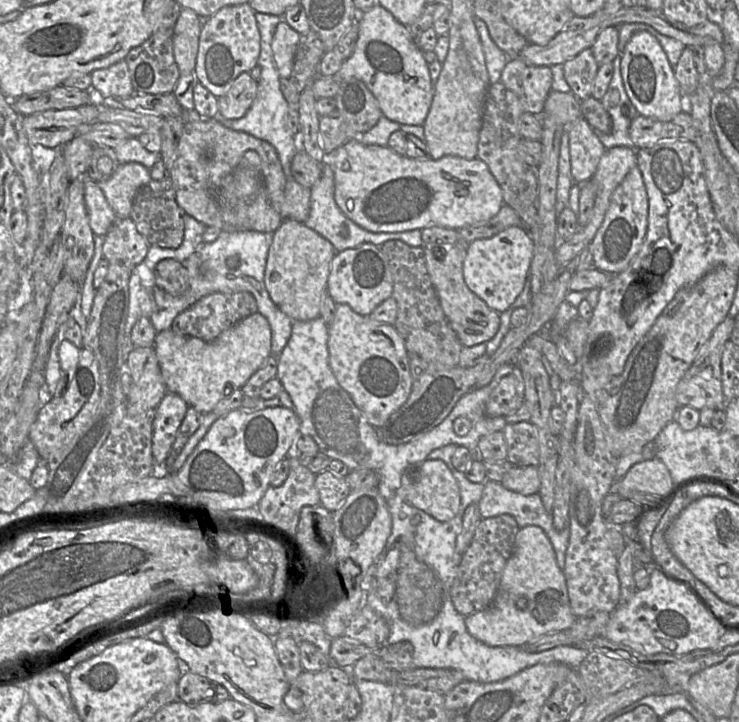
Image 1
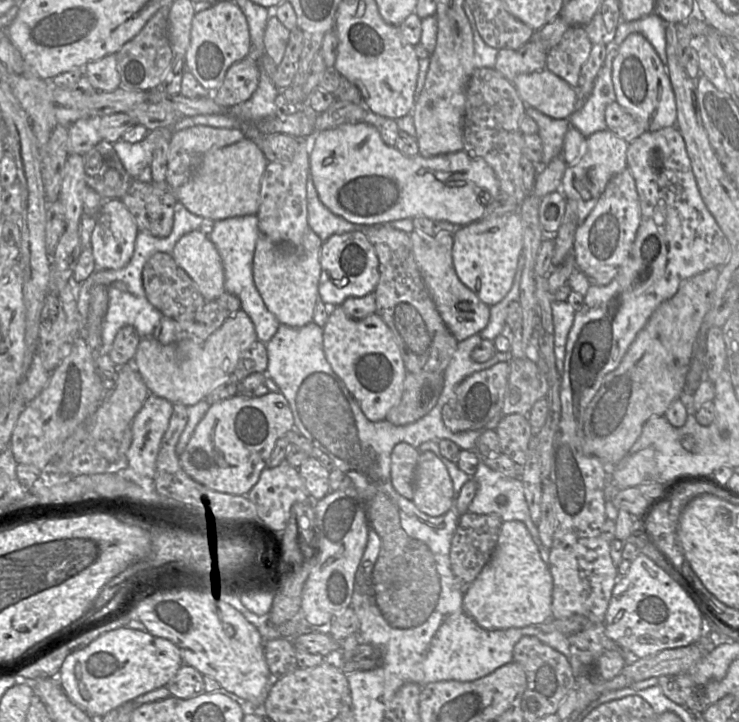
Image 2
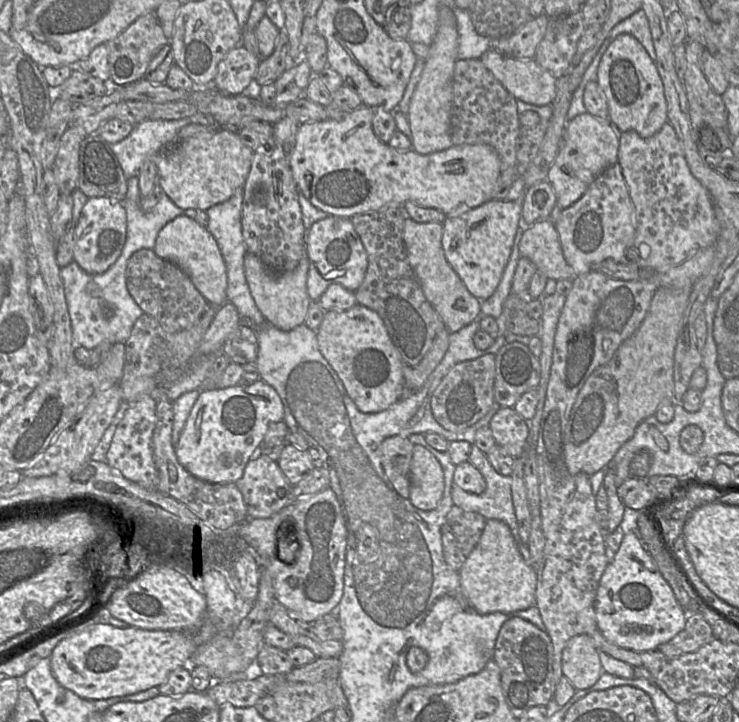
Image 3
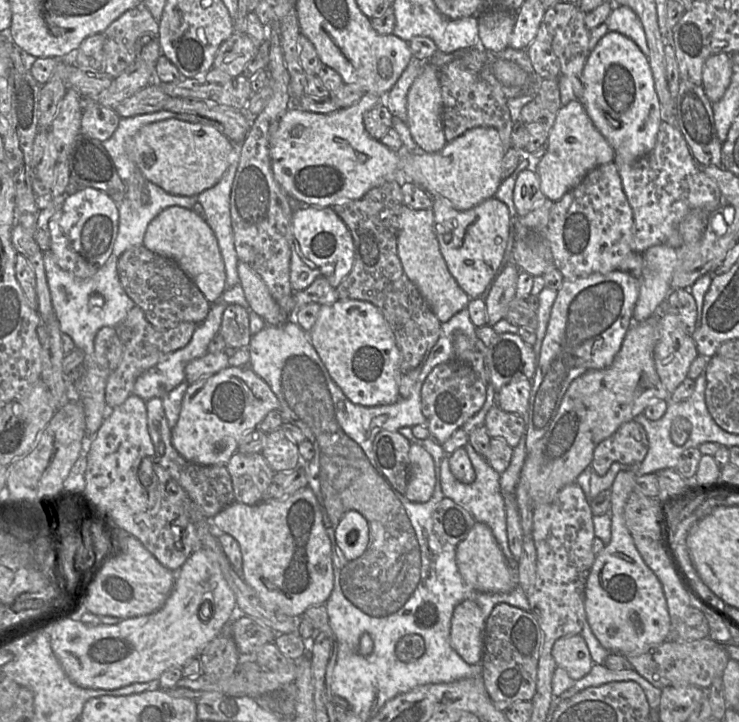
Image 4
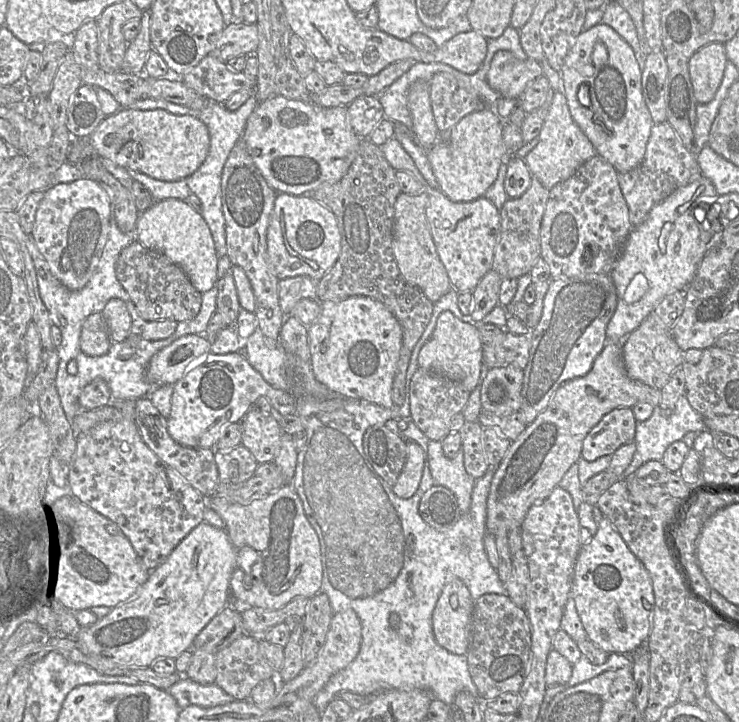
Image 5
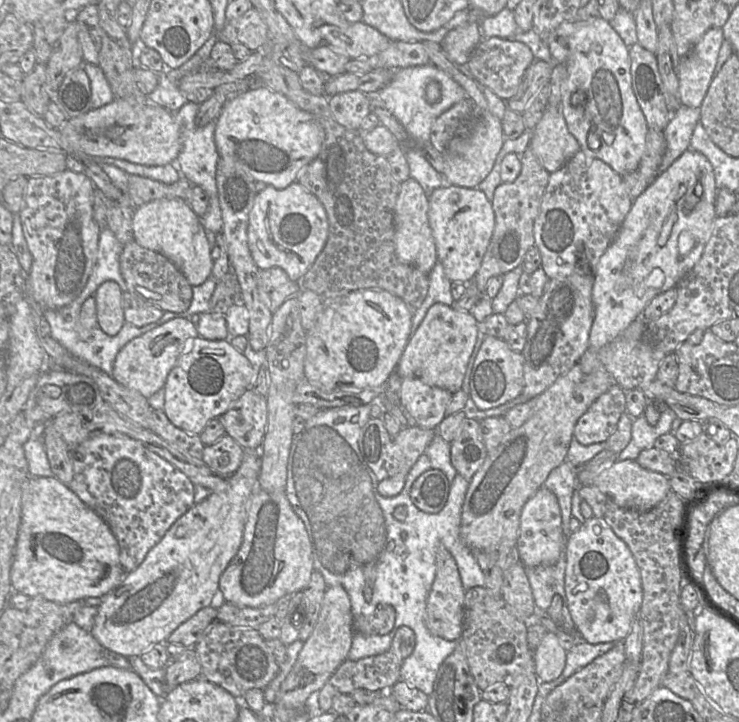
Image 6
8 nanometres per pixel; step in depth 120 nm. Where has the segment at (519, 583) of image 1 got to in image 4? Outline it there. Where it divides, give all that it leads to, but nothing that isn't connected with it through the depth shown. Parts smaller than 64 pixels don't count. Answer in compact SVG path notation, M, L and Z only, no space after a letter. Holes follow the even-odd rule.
M475 522L468 535L457 545L456 563L466 584L479 592L507 593L518 587L517 570L510 567L491 528L483 522Z

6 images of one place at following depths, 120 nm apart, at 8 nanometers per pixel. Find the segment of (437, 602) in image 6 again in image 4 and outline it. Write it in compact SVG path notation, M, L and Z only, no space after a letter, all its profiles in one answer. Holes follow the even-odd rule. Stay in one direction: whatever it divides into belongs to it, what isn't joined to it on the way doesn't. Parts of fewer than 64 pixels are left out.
M473 600L459 603L452 615L450 644L468 664L480 664L484 652L485 618Z

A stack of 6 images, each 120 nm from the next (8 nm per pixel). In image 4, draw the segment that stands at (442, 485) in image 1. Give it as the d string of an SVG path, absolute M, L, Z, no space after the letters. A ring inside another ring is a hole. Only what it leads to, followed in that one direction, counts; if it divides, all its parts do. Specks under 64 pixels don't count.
M411 443L408 483L404 495L413 502L427 502L433 495L435 482L433 457L422 445Z

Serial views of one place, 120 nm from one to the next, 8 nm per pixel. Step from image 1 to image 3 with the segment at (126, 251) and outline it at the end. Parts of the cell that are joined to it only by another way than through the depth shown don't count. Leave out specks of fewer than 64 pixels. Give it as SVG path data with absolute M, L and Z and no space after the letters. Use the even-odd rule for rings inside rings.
M91 197L84 204L73 228L73 259L87 273L106 271L120 256L126 241L127 215L122 201Z

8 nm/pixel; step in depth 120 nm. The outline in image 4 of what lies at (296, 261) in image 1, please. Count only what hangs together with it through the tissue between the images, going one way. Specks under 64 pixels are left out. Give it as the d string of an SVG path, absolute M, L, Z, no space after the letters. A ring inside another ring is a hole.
M239 261L237 272L251 311L272 326L281 326L289 320L289 314L281 309L262 278L248 264Z

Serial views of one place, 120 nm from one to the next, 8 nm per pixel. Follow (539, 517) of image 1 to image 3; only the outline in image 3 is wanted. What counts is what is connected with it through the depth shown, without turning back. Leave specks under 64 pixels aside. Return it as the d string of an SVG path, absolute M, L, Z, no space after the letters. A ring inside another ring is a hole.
M471 444L469 461L484 477L486 488L482 493L476 494L465 491L453 483L454 504L464 510L479 513L486 519L497 519L506 523L518 545L520 539L512 501L511 477L496 472L486 455L474 444Z

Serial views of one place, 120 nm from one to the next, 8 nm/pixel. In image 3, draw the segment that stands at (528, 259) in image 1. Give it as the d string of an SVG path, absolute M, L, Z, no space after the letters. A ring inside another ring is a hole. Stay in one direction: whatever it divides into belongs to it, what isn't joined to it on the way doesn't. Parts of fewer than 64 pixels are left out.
M523 198L517 201L491 199L443 222L445 257L470 293L479 300L489 298L499 285L509 261L522 219Z

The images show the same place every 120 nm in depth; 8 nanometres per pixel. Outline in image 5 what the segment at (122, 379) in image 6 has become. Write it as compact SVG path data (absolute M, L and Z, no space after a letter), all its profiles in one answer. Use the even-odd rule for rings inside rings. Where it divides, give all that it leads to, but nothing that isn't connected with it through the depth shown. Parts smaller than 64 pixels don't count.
M196 334L175 339L157 352L147 366L147 378L154 387L174 385L189 370L189 365L211 351L211 343Z

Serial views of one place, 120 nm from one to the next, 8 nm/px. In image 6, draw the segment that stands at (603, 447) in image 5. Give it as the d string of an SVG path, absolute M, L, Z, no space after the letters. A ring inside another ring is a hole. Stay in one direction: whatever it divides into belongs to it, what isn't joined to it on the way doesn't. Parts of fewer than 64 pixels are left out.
M614 384L578 419L574 437L582 445L606 442L615 432L618 421L625 412L625 390Z

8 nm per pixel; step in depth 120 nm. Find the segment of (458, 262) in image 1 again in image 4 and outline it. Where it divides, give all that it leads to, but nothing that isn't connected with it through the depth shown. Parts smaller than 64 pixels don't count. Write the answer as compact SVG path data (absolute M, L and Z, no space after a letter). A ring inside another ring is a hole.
M403 204L398 220L397 250L406 275L442 323L467 307L471 298L452 276L441 254L432 209L415 210Z

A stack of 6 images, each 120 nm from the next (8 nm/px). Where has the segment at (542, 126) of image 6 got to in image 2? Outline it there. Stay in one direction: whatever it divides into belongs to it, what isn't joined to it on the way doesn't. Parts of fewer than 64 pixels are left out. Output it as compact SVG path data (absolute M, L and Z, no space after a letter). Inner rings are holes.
M609 130L595 132L586 137L585 151L579 159L567 166L560 190L567 200L577 203L578 226L589 216L611 178L627 168L628 145L628 142Z

